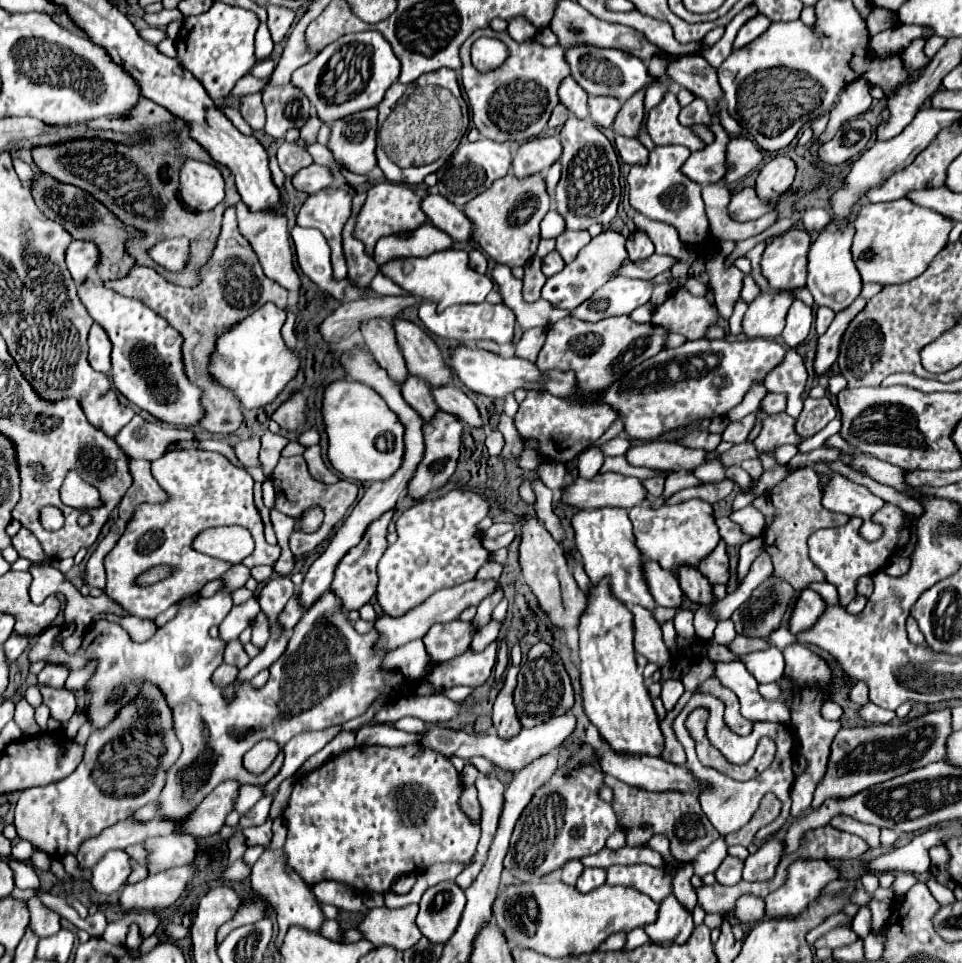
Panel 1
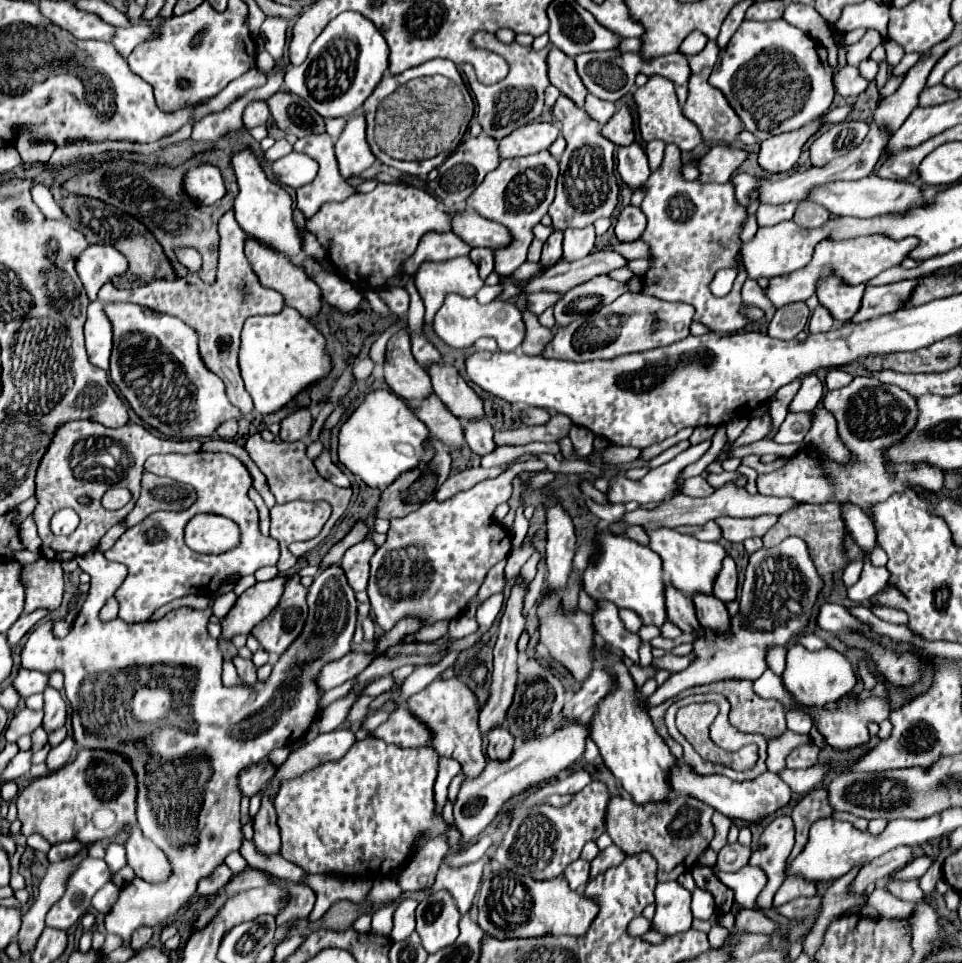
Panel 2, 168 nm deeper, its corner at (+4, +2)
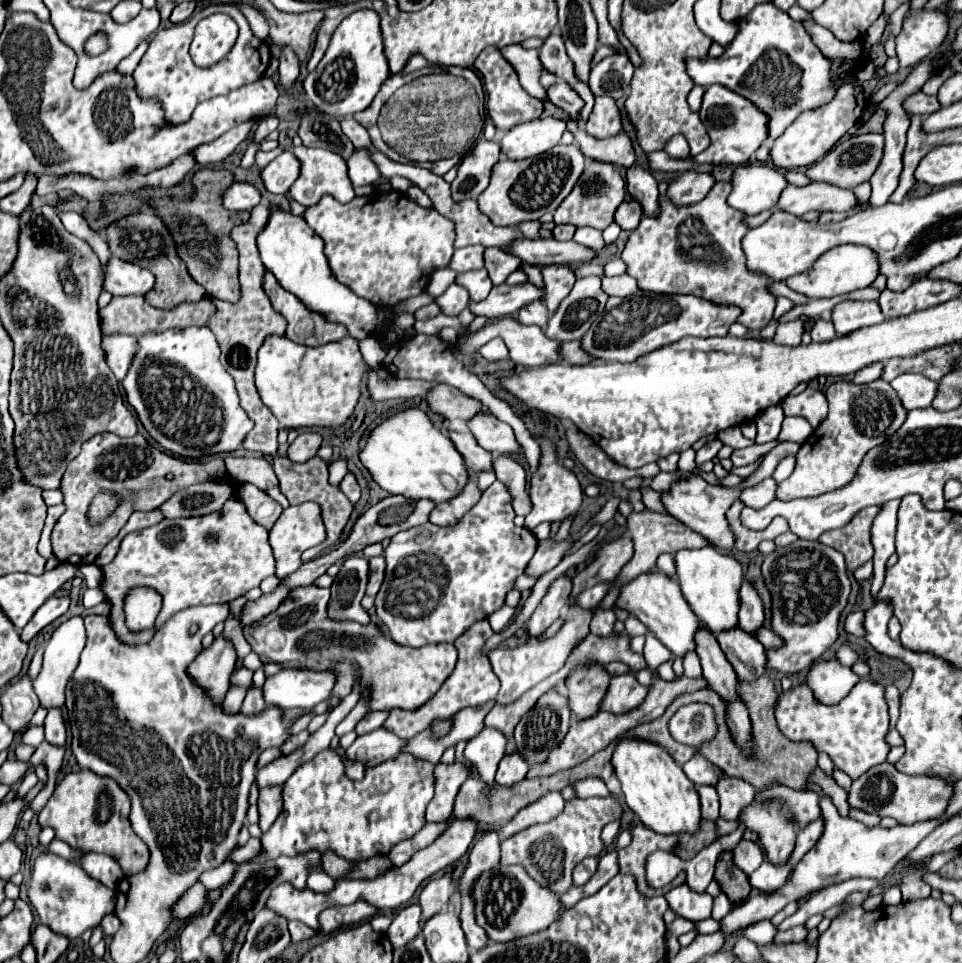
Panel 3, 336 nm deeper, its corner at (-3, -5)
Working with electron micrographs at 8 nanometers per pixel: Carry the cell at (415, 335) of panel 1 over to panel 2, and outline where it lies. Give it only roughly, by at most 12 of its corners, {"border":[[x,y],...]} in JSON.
{"border":[[432,365],[434,393],[464,423],[484,419],[482,399],[454,365]]}

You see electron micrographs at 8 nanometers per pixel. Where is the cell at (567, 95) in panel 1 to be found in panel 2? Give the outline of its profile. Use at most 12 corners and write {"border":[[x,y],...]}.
{"border":[[550,45],[550,83],[582,107],[588,91],[574,59]]}

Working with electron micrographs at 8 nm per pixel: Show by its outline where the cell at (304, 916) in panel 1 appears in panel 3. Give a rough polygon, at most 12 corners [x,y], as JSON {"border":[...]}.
{"border":[[281,786],[259,790],[259,828],[267,832],[283,810]]}

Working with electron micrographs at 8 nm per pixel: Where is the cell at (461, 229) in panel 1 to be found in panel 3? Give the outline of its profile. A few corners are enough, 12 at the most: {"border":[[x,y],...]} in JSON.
{"border":[[519,238],[507,252],[535,266],[589,262],[573,240]]}

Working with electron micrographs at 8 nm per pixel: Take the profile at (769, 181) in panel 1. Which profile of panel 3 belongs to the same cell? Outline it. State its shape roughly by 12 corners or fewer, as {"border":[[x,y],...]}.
{"border":[[859,82],[775,140],[777,168],[811,166],[867,106]]}

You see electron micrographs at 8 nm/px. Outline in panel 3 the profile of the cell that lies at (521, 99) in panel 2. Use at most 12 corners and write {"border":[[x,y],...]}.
{"border":[[485,48],[473,68],[487,90],[497,130],[537,120],[531,98],[499,48]]}

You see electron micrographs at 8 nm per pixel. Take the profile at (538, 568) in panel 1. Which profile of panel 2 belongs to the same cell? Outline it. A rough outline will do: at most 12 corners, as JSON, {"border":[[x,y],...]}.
{"border":[[560,593],[536,611],[540,641],[584,683],[594,665],[592,619],[552,613]]}

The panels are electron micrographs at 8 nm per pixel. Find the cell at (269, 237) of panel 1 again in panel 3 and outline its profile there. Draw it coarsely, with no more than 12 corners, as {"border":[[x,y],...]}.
{"border":[[269,270],[263,290],[287,318],[289,340],[321,346],[347,334],[285,290]]}

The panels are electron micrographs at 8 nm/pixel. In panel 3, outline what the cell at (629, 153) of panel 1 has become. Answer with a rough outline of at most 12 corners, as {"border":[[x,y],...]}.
{"border":[[627,168],[627,190],[645,214],[657,214],[657,180],[649,168]]}

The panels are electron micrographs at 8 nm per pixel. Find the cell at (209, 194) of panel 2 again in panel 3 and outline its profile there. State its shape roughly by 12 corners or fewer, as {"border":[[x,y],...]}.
{"border":[[233,182],[221,200],[229,210],[251,210],[261,196],[253,184]]}

